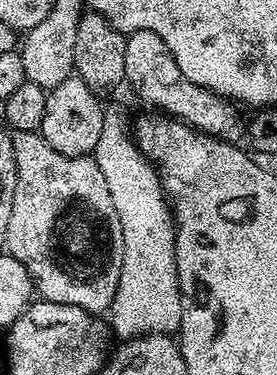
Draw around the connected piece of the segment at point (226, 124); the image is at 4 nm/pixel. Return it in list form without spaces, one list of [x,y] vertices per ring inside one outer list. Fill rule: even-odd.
[[[137,30],[128,33],[125,46],[124,81],[145,102],[165,110],[166,115],[180,118],[196,131],[214,136],[215,139],[236,143],[245,134],[245,124],[237,112],[238,107],[207,88],[198,87],[181,74],[175,64],[172,51],[157,34],[151,30]]]

